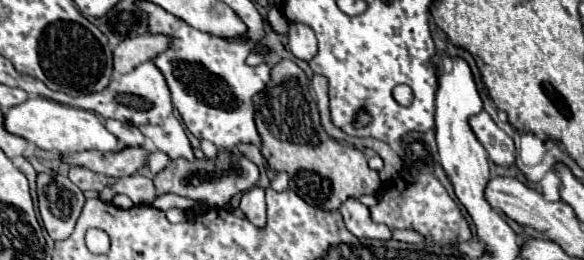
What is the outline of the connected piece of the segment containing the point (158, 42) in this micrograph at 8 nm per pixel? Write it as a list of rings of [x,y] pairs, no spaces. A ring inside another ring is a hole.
[[[144,34],[144,36],[136,36],[130,40],[122,40],[122,44],[118,44],[114,48],[114,72],[116,74],[126,74],[130,70],[134,70],[138,64],[152,60],[156,54],[164,52],[170,44],[168,36],[160,36],[160,34]]]

